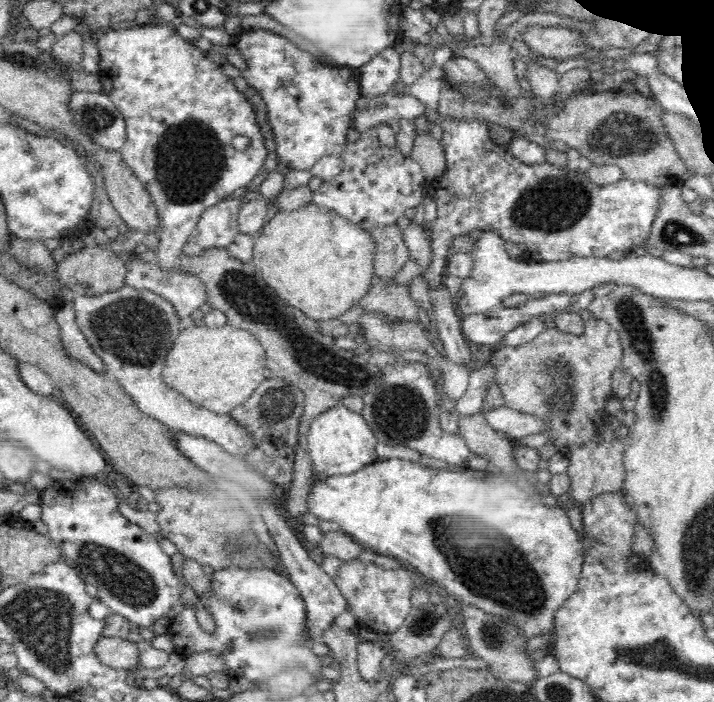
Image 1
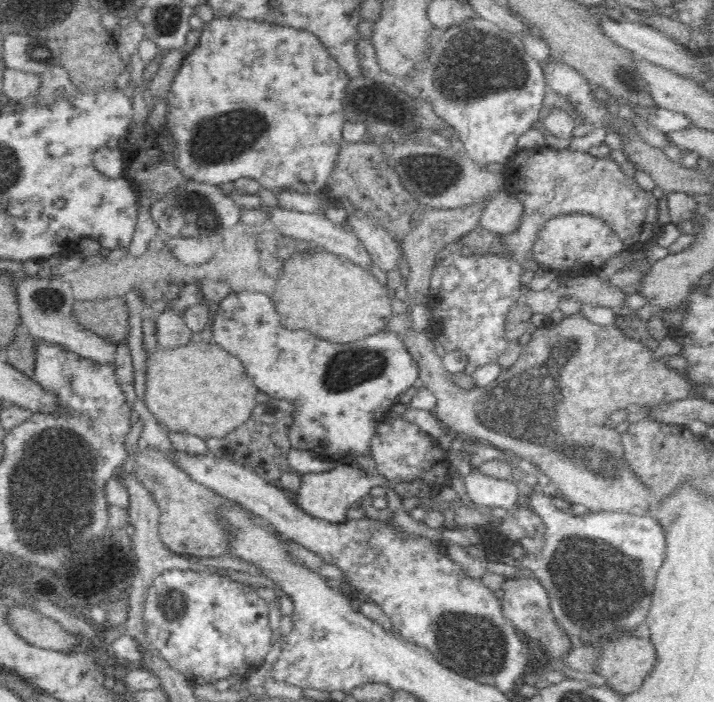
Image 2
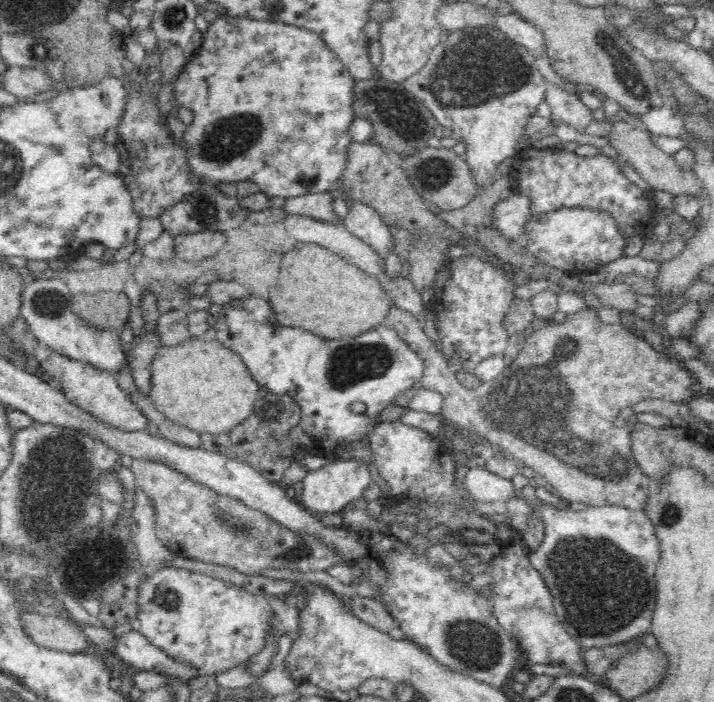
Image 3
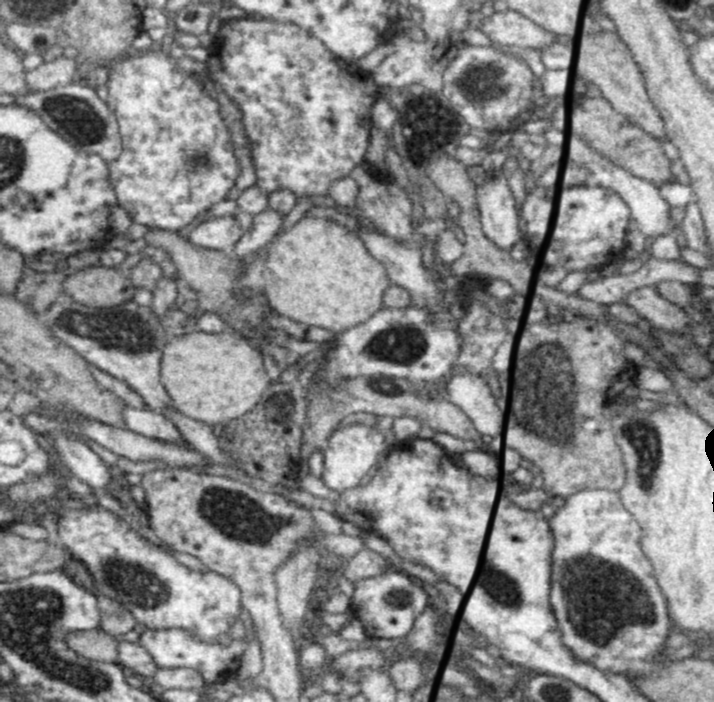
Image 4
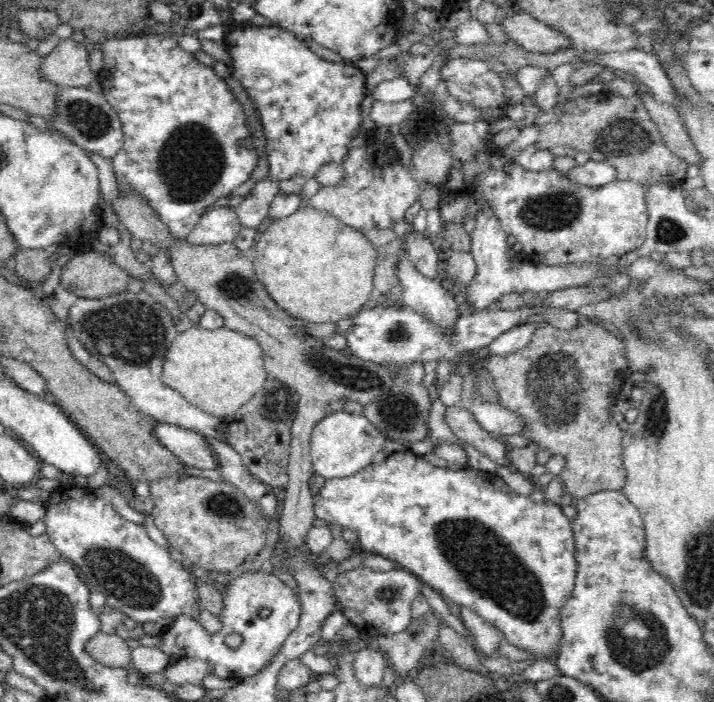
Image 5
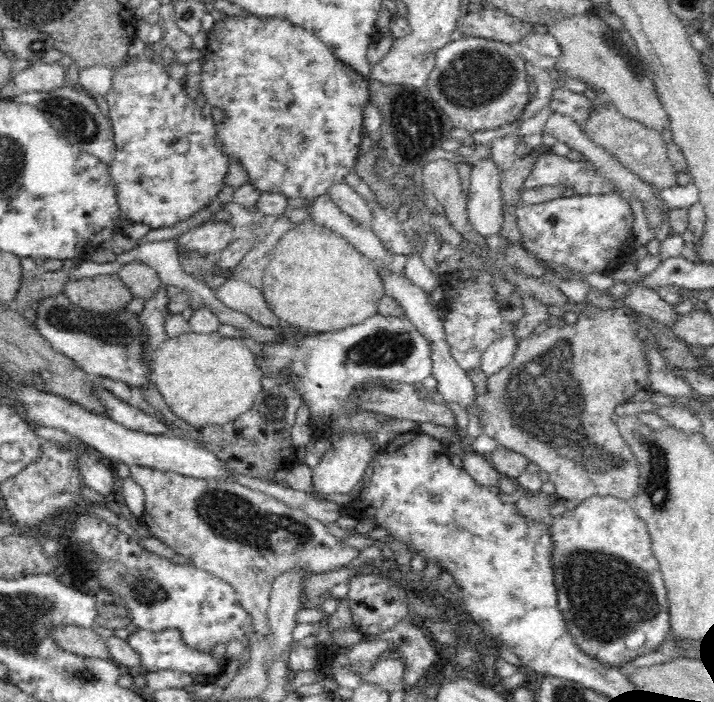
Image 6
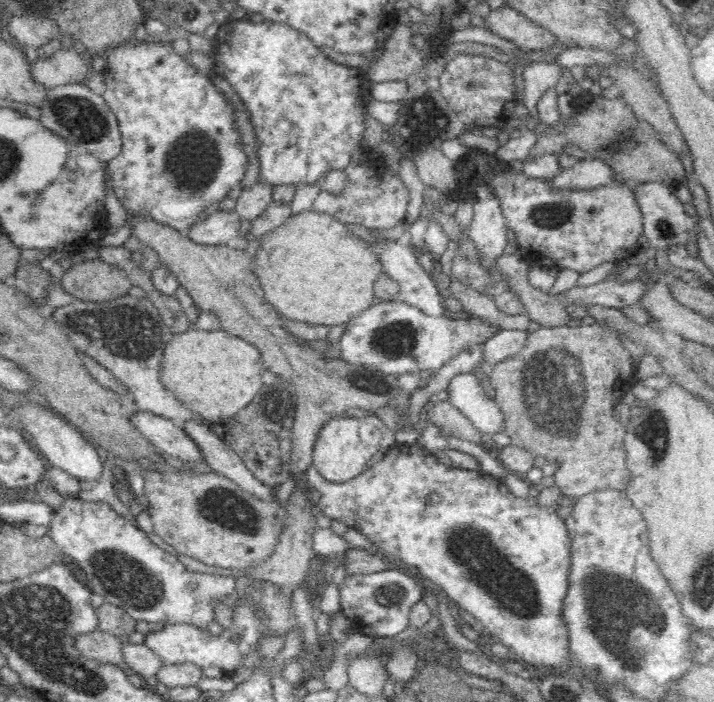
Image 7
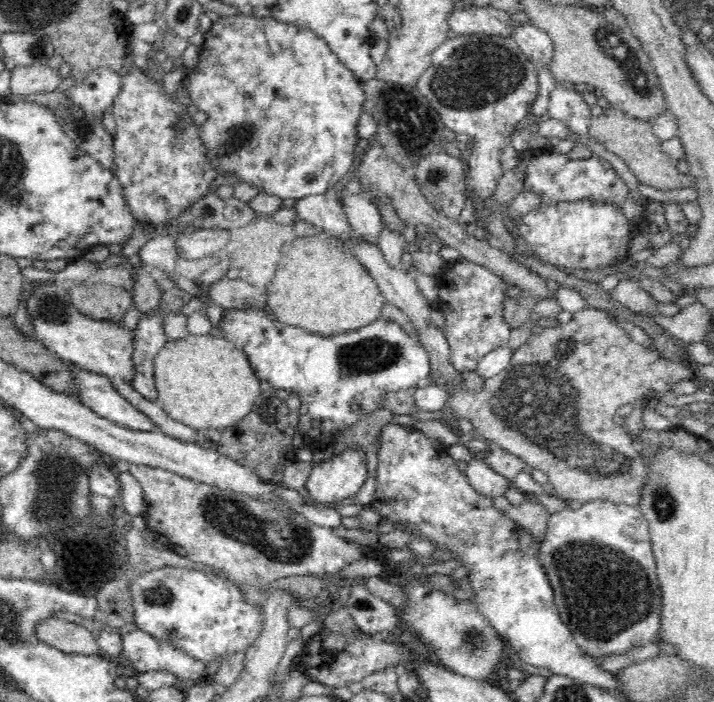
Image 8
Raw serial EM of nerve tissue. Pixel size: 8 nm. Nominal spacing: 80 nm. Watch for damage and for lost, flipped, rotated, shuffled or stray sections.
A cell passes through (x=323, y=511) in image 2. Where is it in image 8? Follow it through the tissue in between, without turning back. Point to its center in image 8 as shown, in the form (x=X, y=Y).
(x=325, y=487)

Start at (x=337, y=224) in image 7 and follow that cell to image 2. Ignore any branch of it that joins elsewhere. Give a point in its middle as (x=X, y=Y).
(x=336, y=300)

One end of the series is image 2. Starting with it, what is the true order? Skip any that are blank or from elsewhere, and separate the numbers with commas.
2, 3, 8, 6, 4, 7, 5, 1

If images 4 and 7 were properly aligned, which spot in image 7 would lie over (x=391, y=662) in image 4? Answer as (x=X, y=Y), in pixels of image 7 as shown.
(x=381, y=660)

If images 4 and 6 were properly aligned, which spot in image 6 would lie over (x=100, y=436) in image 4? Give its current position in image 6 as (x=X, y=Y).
(x=97, y=435)

